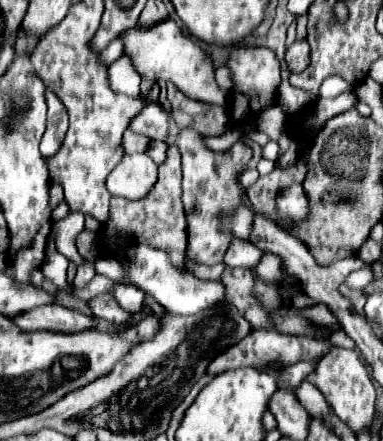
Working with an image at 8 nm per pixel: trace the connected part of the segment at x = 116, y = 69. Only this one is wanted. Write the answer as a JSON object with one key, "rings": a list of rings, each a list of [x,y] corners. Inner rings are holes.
{"rings":[[[121,56],[107,68],[107,78],[109,78],[109,88],[117,94],[125,94],[131,98],[139,96],[139,84],[141,76],[133,68],[131,60],[127,56]]]}

